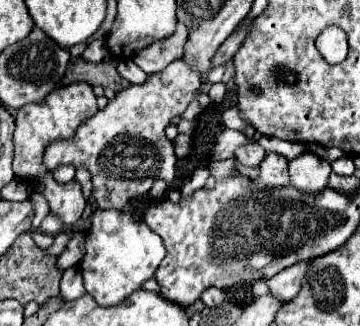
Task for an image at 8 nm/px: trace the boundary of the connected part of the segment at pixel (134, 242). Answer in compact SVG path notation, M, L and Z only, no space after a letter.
M97 209L91 213L91 231L85 237L85 255L79 261L85 291L103 307L125 301L143 281L151 279L165 257L163 241L145 221L133 221L123 211Z

